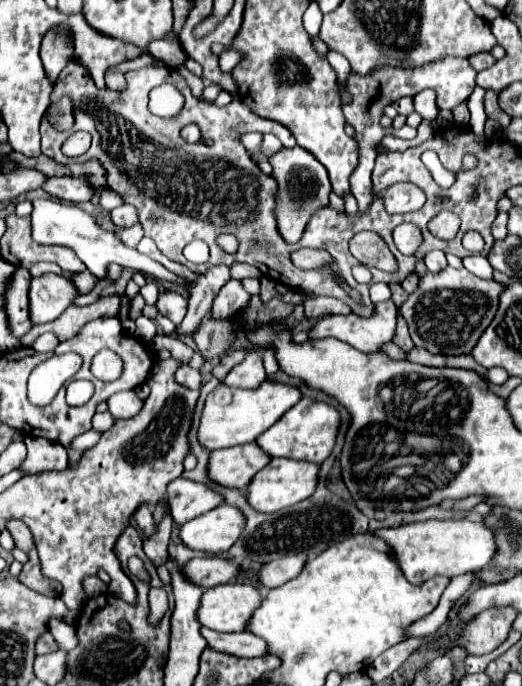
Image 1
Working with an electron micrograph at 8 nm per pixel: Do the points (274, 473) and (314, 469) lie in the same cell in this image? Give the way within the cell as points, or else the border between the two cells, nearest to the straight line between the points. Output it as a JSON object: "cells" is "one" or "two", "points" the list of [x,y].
{"cells":"one","points":[[295,469]]}

